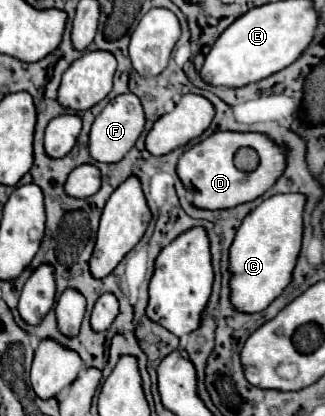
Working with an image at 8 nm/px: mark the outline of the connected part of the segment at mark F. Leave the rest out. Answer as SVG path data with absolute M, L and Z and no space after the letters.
M131 92L121 94L113 102L109 102L95 118L89 132L89 152L97 162L109 162L109 164L119 162L135 146L143 130L145 130L145 112L141 100Z

